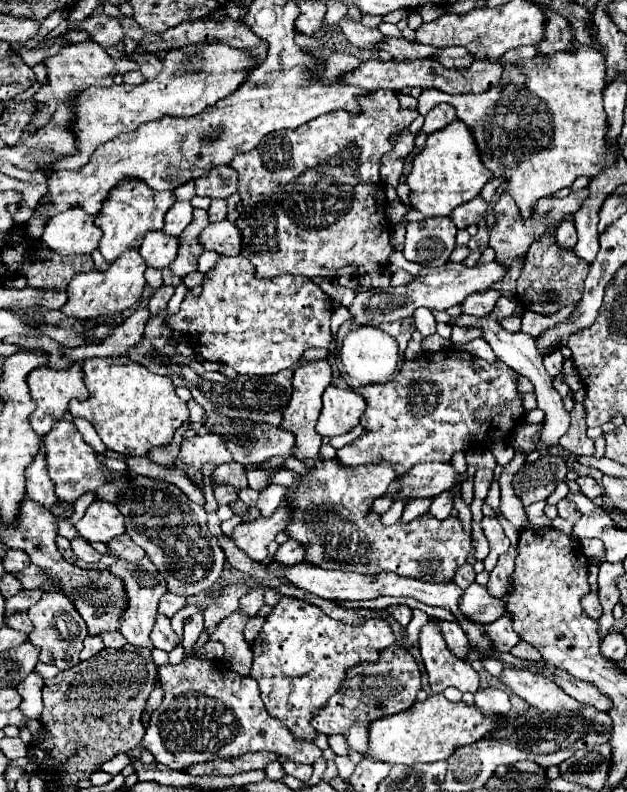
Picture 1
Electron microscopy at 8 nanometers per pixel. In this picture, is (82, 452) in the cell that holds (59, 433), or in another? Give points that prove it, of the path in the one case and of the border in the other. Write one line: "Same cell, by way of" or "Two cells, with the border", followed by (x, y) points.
Same cell, by way of (75, 452)

